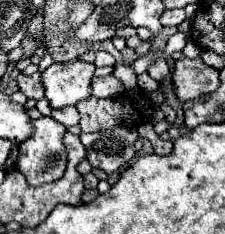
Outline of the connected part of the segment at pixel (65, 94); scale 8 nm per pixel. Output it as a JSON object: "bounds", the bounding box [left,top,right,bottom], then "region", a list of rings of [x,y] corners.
{"bounds":[42,60,96,108],"region":[[[74,60],[74,62],[54,62],[50,68],[42,72],[42,84],[46,90],[46,98],[52,108],[66,108],[90,96],[90,80],[94,76],[96,66],[90,62]]]}

